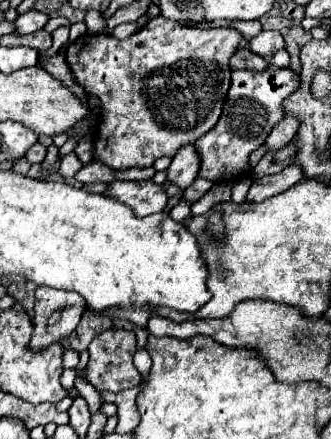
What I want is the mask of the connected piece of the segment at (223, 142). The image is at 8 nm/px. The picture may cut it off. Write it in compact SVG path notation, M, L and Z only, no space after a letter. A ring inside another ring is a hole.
M269 66L261 72L233 70L223 116L213 130L195 142L201 158L199 176L209 178L211 182L241 178L243 172L247 172L247 156L265 142L265 136L283 118L281 102L285 96L295 92L295 88L299 88L299 74L291 68Z

